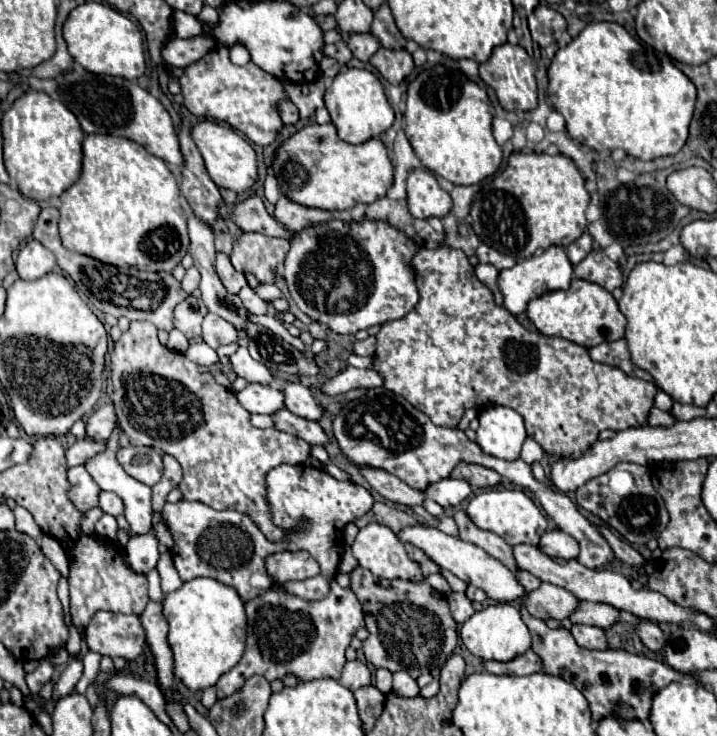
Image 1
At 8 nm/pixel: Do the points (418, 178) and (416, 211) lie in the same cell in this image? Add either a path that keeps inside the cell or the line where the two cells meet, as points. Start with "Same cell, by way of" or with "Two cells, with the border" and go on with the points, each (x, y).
Same cell, by way of (413, 195)

